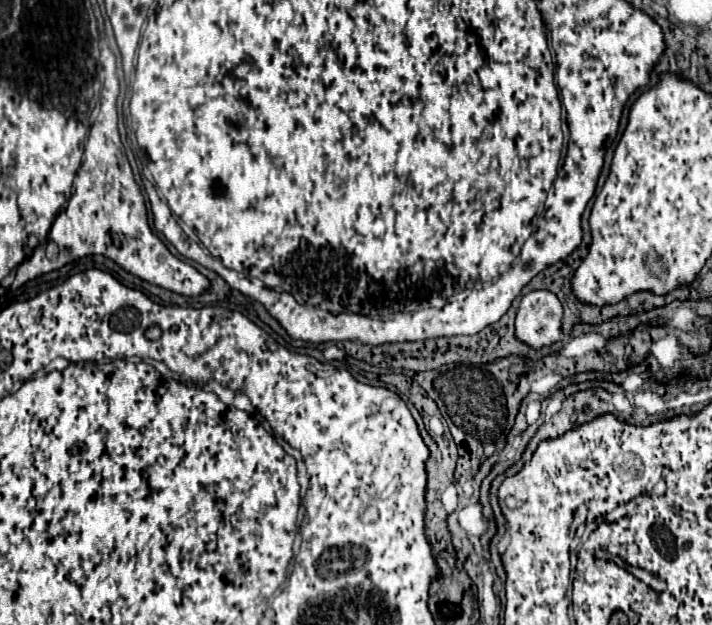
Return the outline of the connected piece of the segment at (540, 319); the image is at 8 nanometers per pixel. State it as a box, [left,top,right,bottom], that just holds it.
[516,290,563,350]

